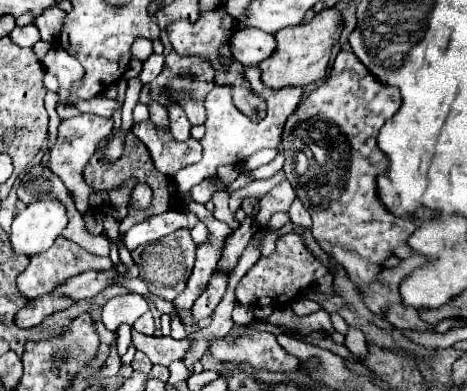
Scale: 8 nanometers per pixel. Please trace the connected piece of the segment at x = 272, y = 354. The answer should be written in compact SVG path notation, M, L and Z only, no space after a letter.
M263 331L241 337L237 341L215 339L209 345L209 351L217 361L231 361L231 363L245 361L253 369L265 369L265 371L295 371L299 365L299 361L291 357L275 341L275 335Z

